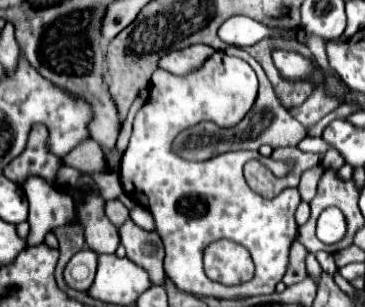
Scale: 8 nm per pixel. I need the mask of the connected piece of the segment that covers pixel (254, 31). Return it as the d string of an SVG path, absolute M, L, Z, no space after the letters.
M231 16L219 28L219 38L231 46L247 48L265 38L267 34L283 34L281 30L267 30L267 26L247 18L247 16Z

